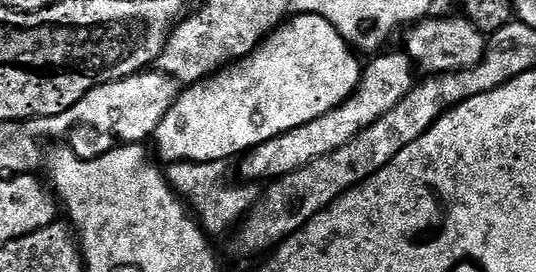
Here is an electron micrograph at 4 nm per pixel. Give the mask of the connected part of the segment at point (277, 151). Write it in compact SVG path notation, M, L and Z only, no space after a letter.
M401 51L387 52L373 55L369 59L372 61L363 65L360 85L346 103L322 114L322 118L314 118L314 122L306 122L306 126L298 126L294 130L278 134L262 142L257 148L243 153L239 161L241 162L239 179L244 182L257 182L256 180L271 182L279 180L286 174L294 174L294 170L302 170L302 166L310 166L310 162L346 146L359 132L366 130L371 124L376 124L386 114L390 114L390 110L394 110L413 90L414 65L412 59Z

